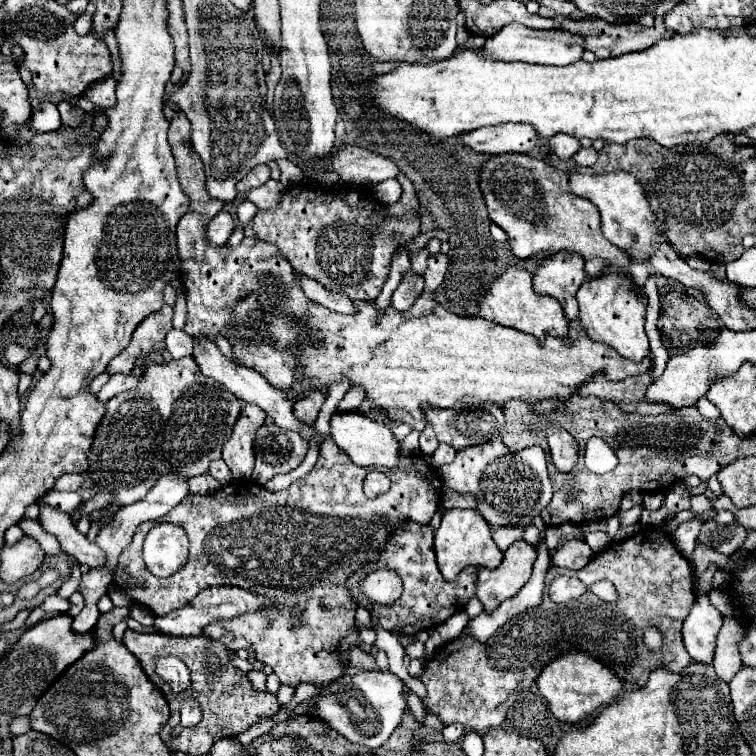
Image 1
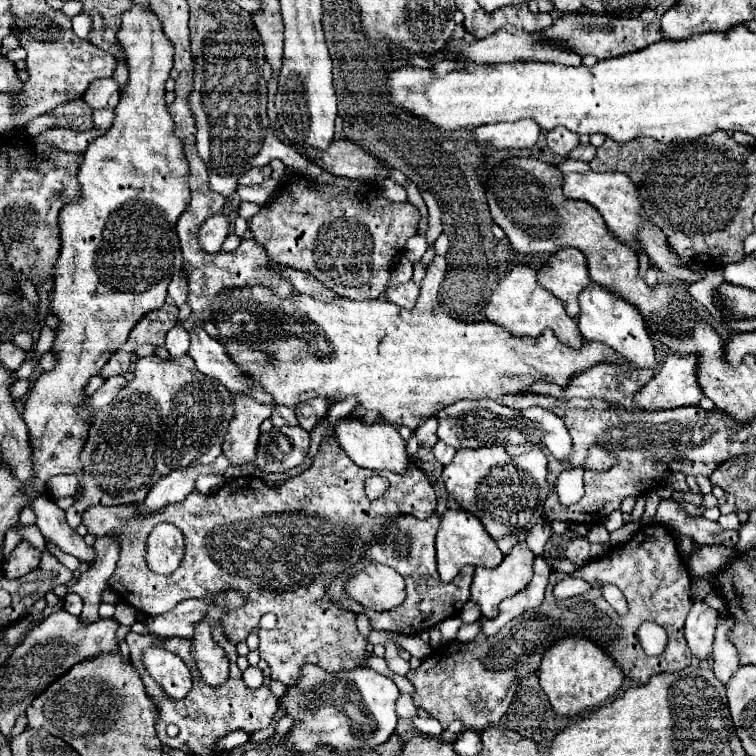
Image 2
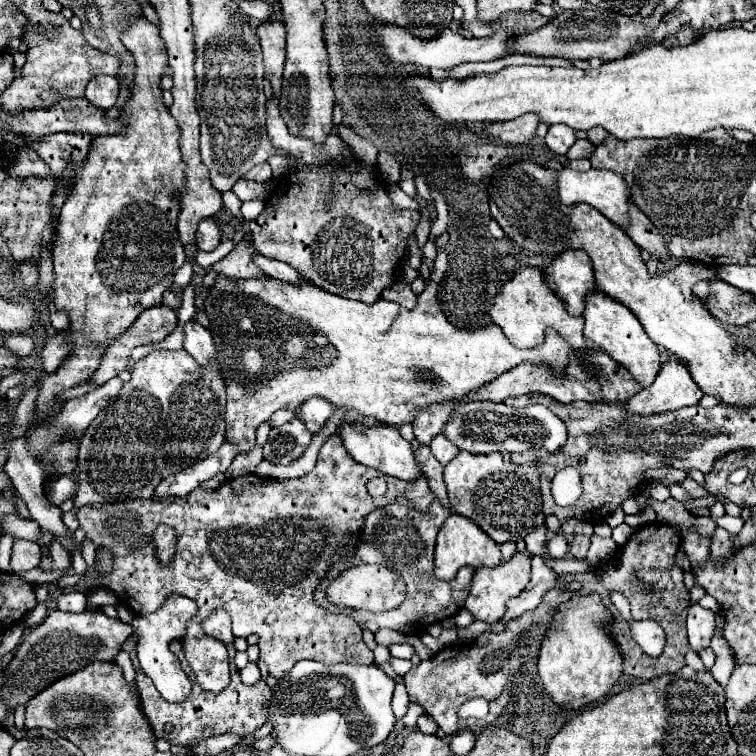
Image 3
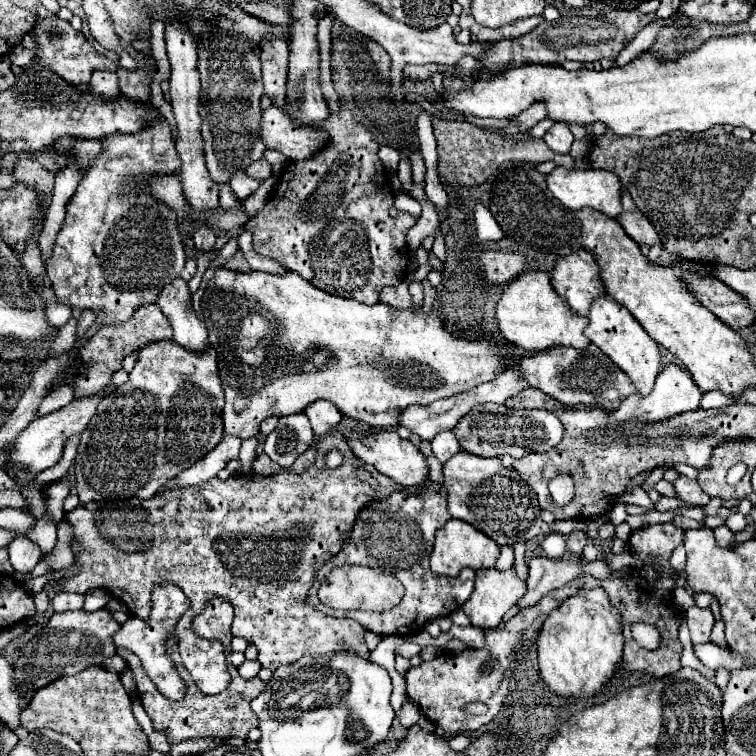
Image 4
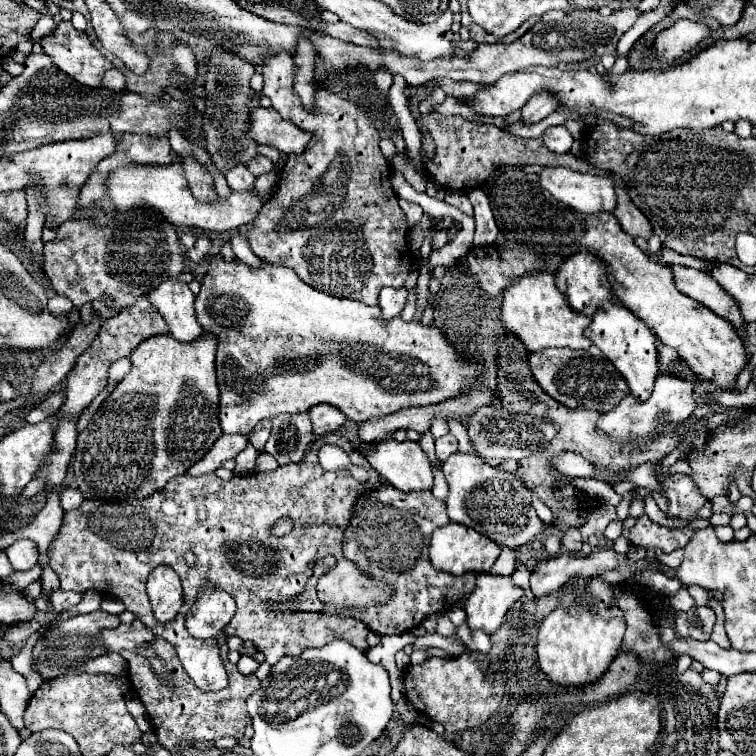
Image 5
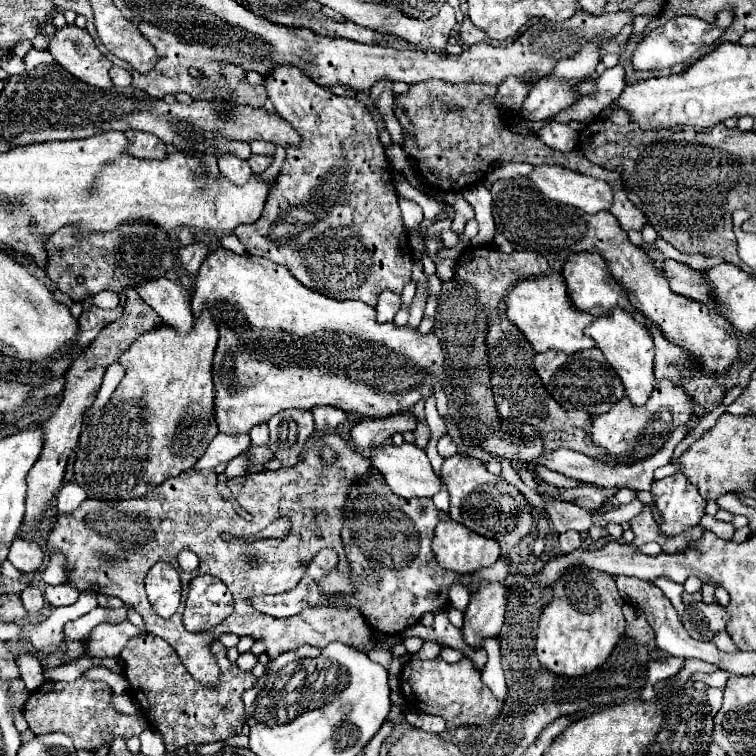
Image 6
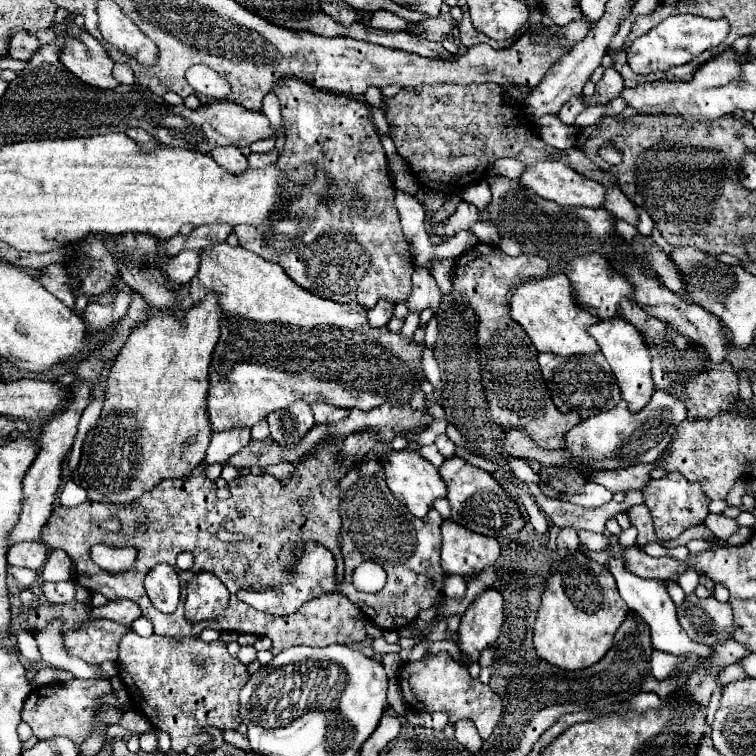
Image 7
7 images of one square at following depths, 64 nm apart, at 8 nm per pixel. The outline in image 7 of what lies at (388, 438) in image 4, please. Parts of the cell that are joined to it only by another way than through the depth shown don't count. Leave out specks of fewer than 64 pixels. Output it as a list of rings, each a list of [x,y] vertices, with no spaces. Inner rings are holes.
[[[404,448],[404,450],[388,450],[386,456],[380,458],[382,462],[382,468],[386,472],[386,484],[388,488],[392,490],[392,494],[408,506],[408,510],[422,518],[426,516],[426,512],[430,510],[430,506],[436,502],[436,498],[442,498],[448,494],[448,488],[444,484],[444,480],[440,478],[438,470],[426,460],[420,456],[418,450],[412,450],[412,448]]]

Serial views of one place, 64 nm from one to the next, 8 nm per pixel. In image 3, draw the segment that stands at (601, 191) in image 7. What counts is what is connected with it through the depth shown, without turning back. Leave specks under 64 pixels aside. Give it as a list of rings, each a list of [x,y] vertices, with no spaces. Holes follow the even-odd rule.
[[[562,168],[560,174],[558,174],[558,194],[560,194],[560,200],[566,206],[572,206],[572,204],[578,204],[578,202],[586,202],[586,204],[594,206],[618,228],[626,228],[630,224],[630,214],[628,214],[630,192],[628,192],[624,178],[616,172],[594,170],[594,168],[588,170],[588,172],[574,172],[570,168]]]

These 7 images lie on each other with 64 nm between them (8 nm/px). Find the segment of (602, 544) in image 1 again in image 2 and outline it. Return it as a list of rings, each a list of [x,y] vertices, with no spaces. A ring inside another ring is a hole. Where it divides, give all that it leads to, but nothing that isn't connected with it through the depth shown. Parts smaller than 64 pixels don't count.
[[[600,524],[600,526],[594,526],[590,532],[588,532],[588,542],[590,544],[606,544],[608,540],[610,540],[610,534],[608,534],[608,530]]]

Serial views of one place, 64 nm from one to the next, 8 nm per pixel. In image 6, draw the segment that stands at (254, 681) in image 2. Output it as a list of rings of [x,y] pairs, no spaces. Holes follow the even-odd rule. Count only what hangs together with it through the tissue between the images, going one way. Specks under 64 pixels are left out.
[[[244,652],[244,654],[240,654],[240,658],[236,660],[238,668],[240,668],[240,670],[246,670],[246,672],[250,672],[250,670],[256,666],[256,662],[258,662],[258,658],[256,658],[252,652]]]

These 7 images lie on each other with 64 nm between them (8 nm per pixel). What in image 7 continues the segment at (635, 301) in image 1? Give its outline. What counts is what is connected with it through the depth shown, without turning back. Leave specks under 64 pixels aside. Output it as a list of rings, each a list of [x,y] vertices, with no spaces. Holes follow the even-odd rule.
[[[620,318],[600,320],[588,328],[588,334],[598,342],[604,358],[608,360],[608,364],[620,384],[622,398],[628,402],[628,408],[632,408],[632,412],[642,410],[648,404],[650,396],[654,394],[654,382],[650,376],[650,352],[648,352],[644,336],[640,336],[640,332],[636,332],[636,328],[632,328],[632,324],[628,324],[626,320],[620,320]]]

